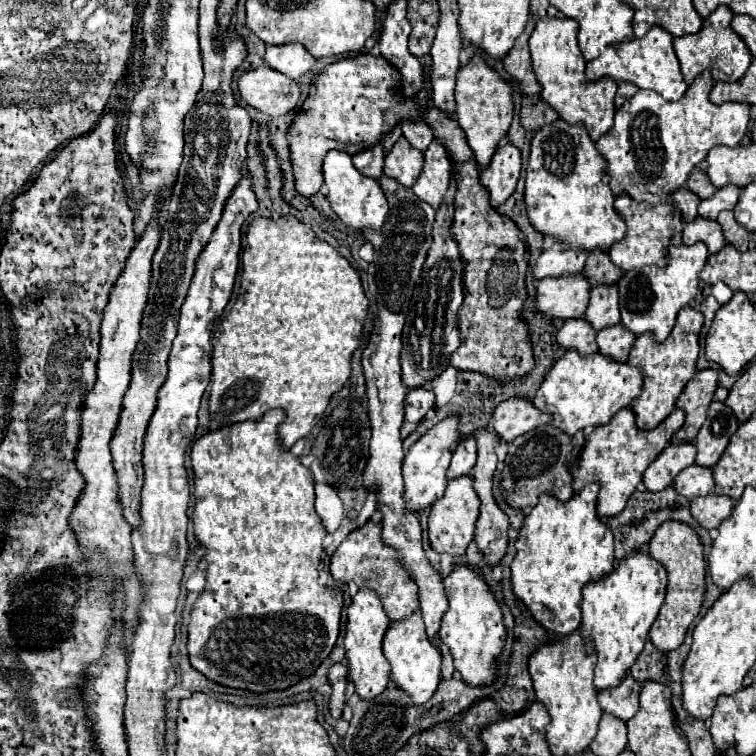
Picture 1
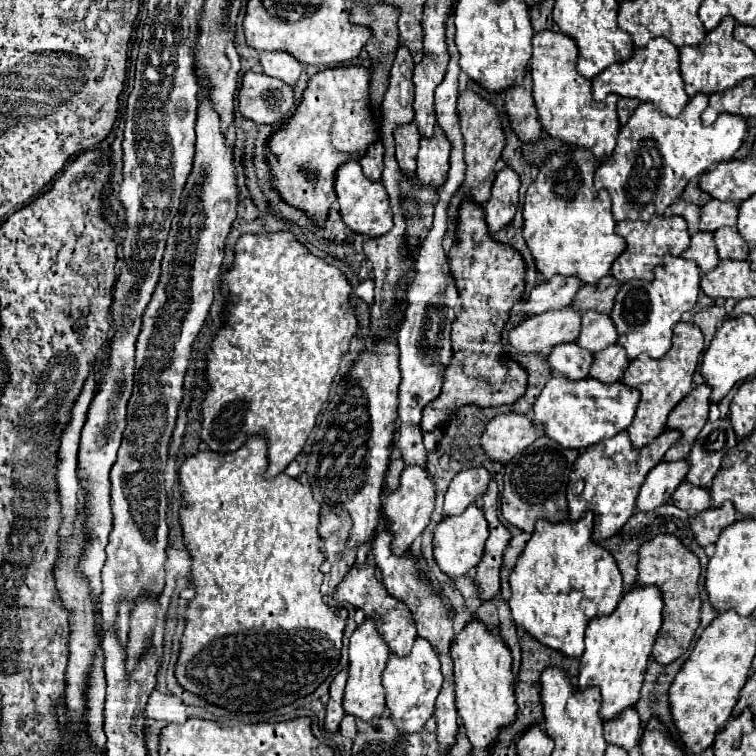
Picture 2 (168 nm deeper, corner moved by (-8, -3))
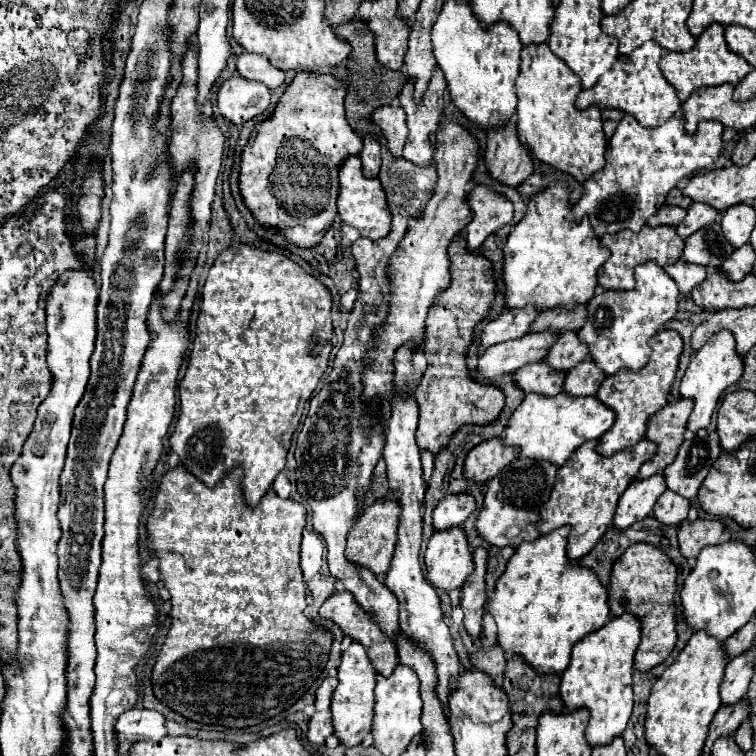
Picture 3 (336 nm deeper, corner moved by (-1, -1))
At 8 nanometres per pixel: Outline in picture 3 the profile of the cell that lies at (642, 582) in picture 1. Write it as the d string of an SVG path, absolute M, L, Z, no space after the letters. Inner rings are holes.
M624 614L620 618L612 618L606 626L588 634L588 638L580 640L572 650L570 666L564 670L560 682L560 698L568 712L588 708L590 722L586 726L586 742L592 748L610 744L616 736L622 736L622 732L626 730L626 724L632 714L632 672L634 672L632 664L638 644L640 644L640 622L636 622L636 618L632 618L630 614Z

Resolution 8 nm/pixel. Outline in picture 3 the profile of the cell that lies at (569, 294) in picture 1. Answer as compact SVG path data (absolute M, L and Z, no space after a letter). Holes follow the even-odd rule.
M526 334L516 342L504 342L492 346L478 358L478 376L480 382L490 382L502 374L514 374L518 368L540 362L548 354L548 346L558 338L558 334Z

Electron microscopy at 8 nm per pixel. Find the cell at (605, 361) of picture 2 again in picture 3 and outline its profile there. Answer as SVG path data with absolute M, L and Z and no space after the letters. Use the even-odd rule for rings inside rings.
M580 362L572 370L568 370L562 390L564 390L564 394L574 396L574 398L594 396L604 378L606 376L600 374L600 370L596 370L596 366L590 366L590 362Z

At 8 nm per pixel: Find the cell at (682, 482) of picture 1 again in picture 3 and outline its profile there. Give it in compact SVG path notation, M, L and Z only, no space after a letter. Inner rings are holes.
M666 490L662 498L656 502L652 518L656 518L660 524L666 526L680 526L686 520L688 510L690 510L690 502L686 498L680 498L678 494Z

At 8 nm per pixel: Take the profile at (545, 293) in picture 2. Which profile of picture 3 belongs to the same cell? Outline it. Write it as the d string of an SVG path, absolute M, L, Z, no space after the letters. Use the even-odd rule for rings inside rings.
M516 310L516 314L500 314L496 320L488 322L480 332L480 352L508 340L522 338L528 334L528 326L532 324L532 310Z

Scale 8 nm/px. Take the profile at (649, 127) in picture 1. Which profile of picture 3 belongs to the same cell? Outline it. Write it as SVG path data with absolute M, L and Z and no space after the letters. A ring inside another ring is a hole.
M626 114L608 142L606 166L584 182L584 192L572 206L572 220L580 222L582 216L588 216L598 238L624 228L638 232L646 220L660 210L666 194L676 188L682 178L712 166L722 148L722 130L718 122L710 120L700 122L698 132L690 136L684 132L684 120L680 116L672 116L656 130L648 130Z

